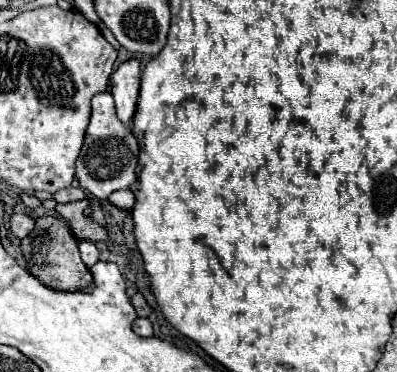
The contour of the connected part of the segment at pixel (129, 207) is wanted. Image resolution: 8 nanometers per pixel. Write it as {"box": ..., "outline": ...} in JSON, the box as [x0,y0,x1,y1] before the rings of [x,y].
{"box":[109,189,135,211],"outline":[[[123,189],[123,191],[113,191],[109,195],[109,203],[113,207],[119,207],[123,211],[133,211],[133,205],[135,205],[135,195],[131,189]]]}

